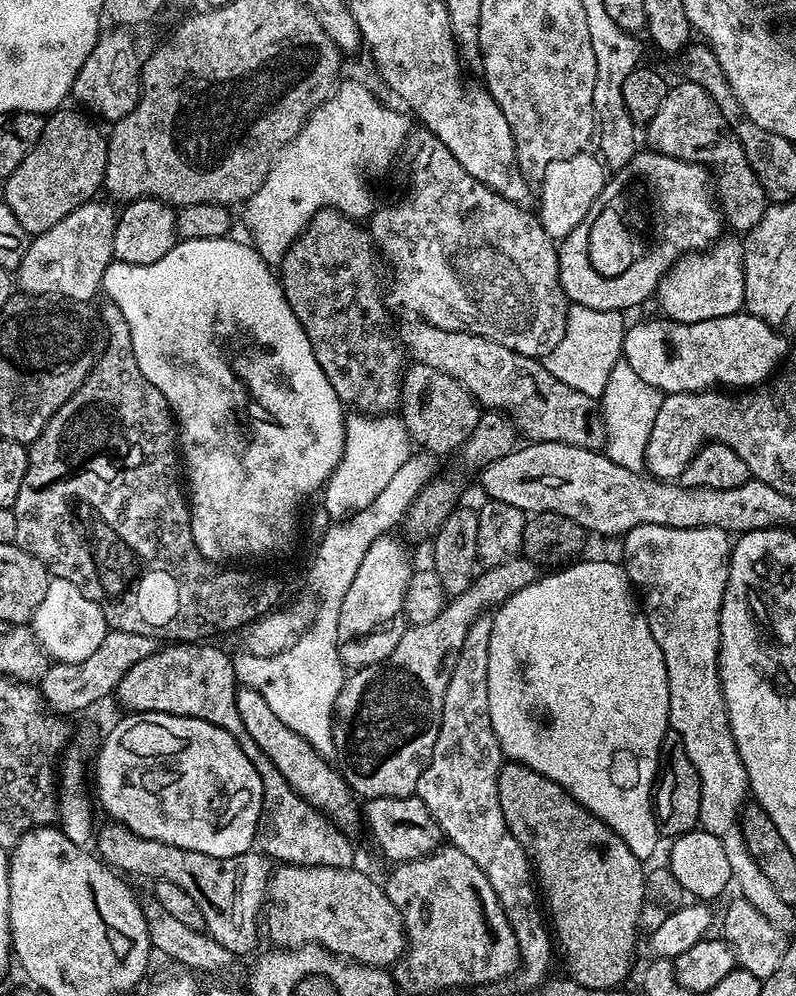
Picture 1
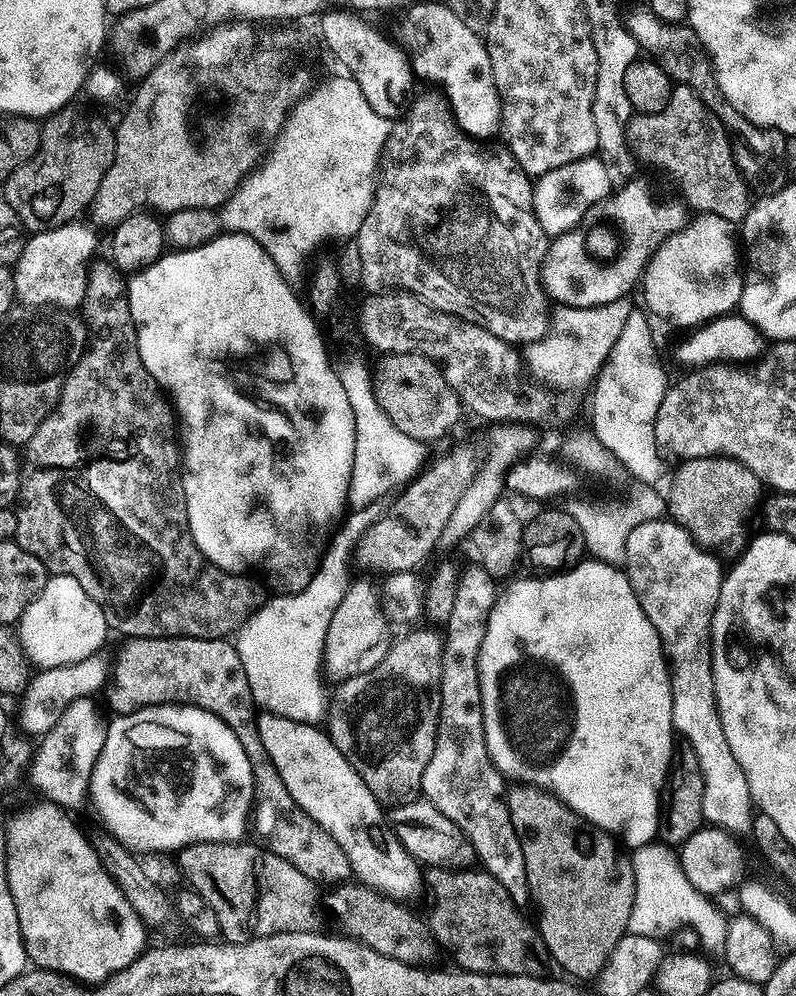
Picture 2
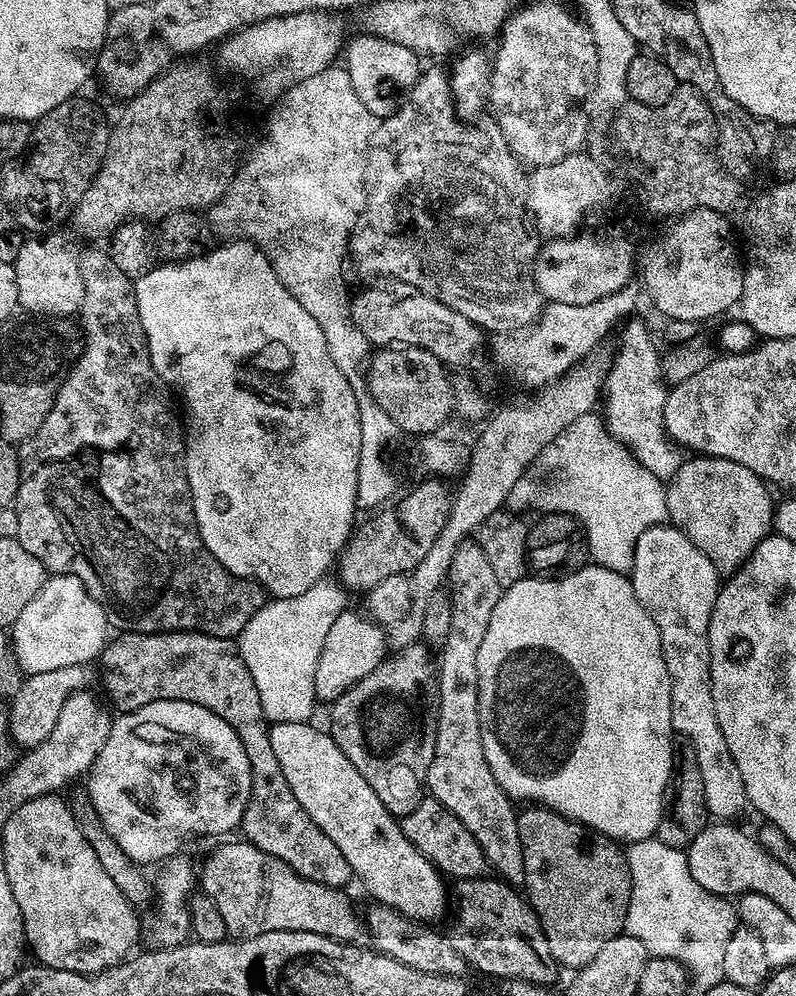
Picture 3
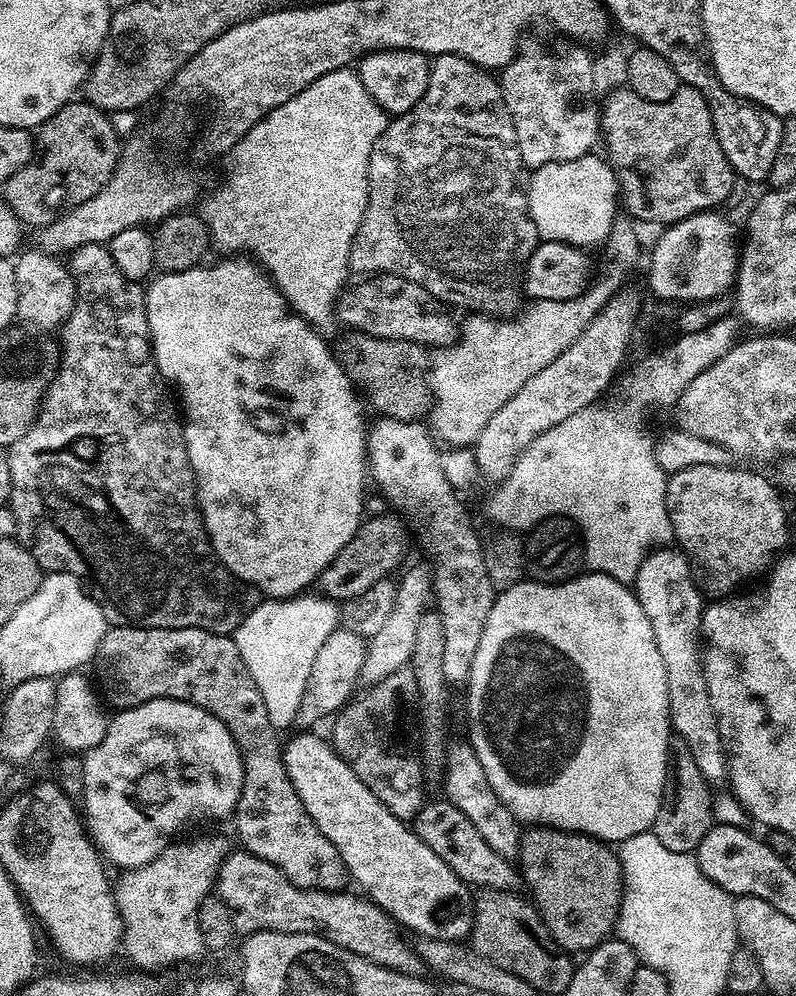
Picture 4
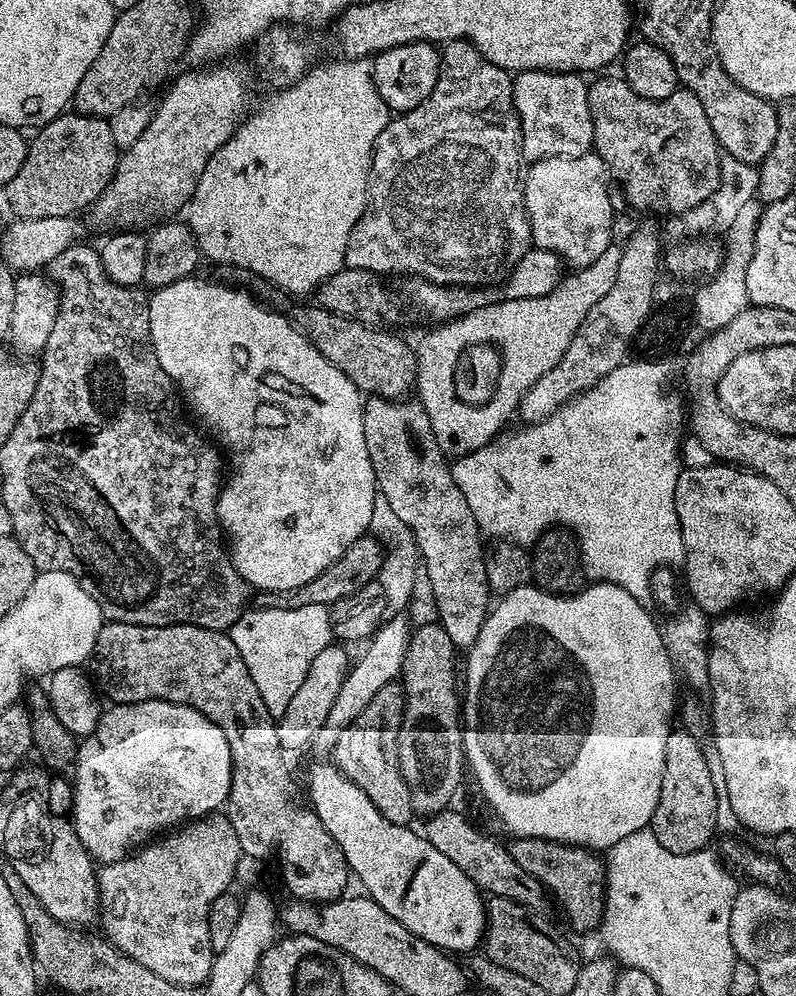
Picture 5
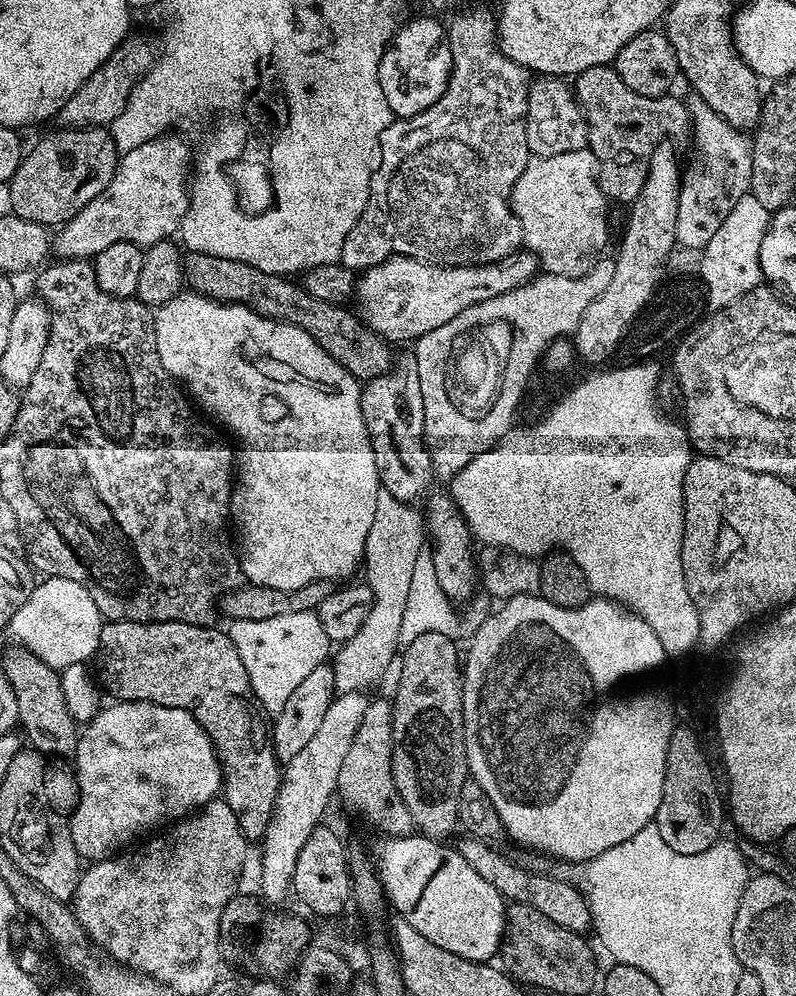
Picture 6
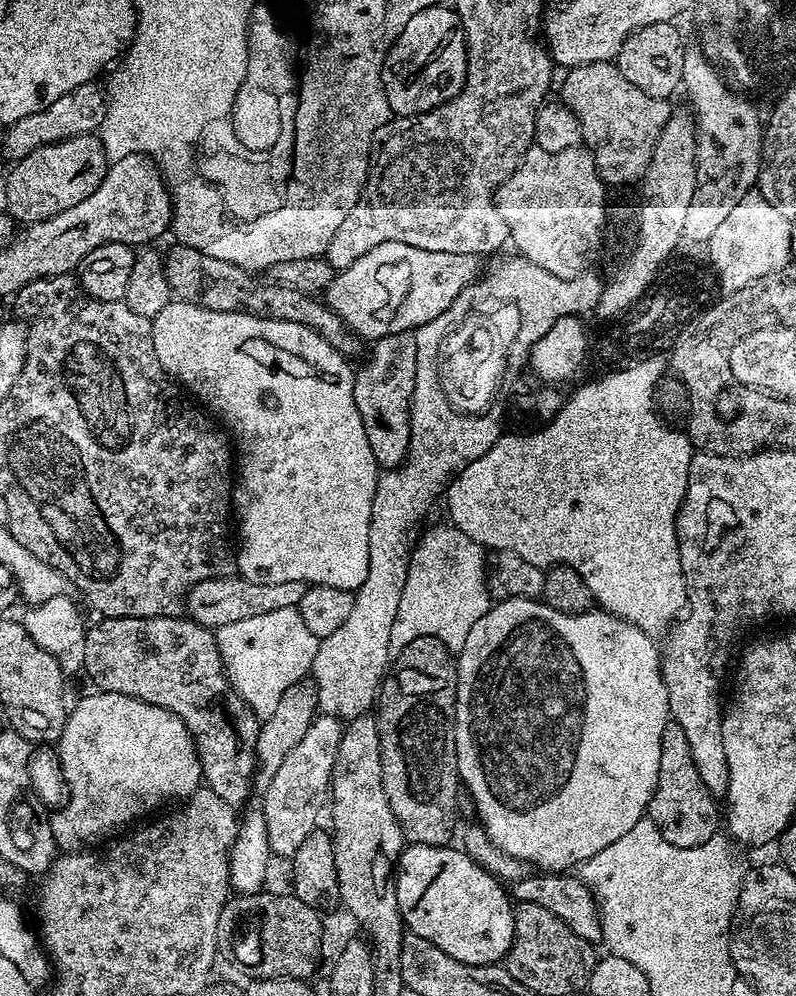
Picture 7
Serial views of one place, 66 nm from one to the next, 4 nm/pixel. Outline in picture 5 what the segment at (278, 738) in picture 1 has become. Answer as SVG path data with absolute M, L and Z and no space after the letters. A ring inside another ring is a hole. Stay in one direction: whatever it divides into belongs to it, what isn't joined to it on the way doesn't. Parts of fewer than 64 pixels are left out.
M335 763L312 764L308 768L308 800L313 812L326 826L326 830L338 842L342 854L346 858L351 875L360 879L360 884L365 893L372 897L386 914L398 918L406 930L413 932L415 936L421 936L427 944L435 948L443 948L449 954L460 954L456 952L471 953L481 947L484 938L484 926L486 923L486 900L479 888L446 854L441 854L427 836L419 831L411 832L411 827L390 822L358 790L358 786L350 778L342 775Z

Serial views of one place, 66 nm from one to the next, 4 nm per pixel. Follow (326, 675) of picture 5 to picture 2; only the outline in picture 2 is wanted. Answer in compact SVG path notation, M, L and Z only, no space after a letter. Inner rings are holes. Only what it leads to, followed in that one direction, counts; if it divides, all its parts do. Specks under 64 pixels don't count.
M353 579L342 602L338 602L338 610L334 610L334 618L330 618L330 630L326 630L323 665L327 675L349 680L351 676L374 670L374 666L378 666L378 662L386 658L392 645L394 633L391 627L393 625L385 611L377 585L375 588L368 580Z

